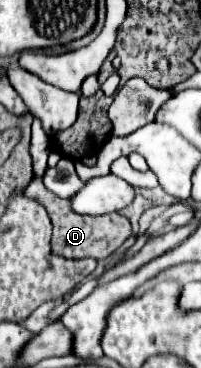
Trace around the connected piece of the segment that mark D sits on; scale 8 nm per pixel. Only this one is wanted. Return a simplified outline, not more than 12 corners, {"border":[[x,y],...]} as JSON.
{"border":[[33,177],[25,193],[53,223],[51,251],[105,259],[131,235],[119,215],[79,215]]}

